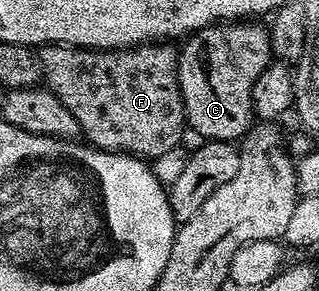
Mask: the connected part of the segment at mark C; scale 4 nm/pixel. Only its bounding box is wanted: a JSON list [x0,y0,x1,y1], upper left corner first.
[177,19,271,142]

